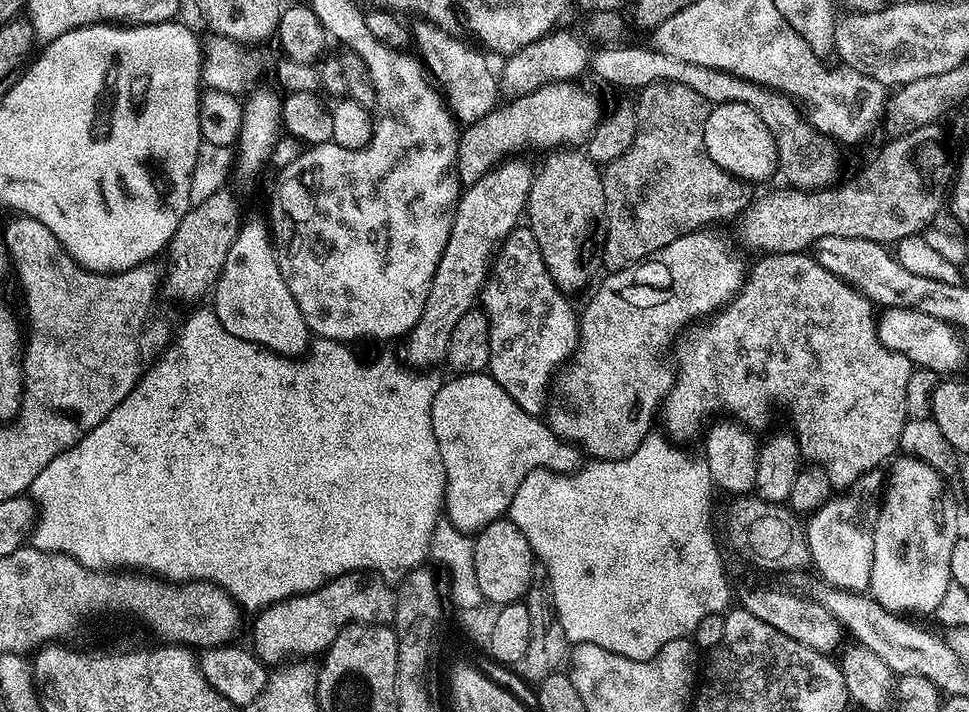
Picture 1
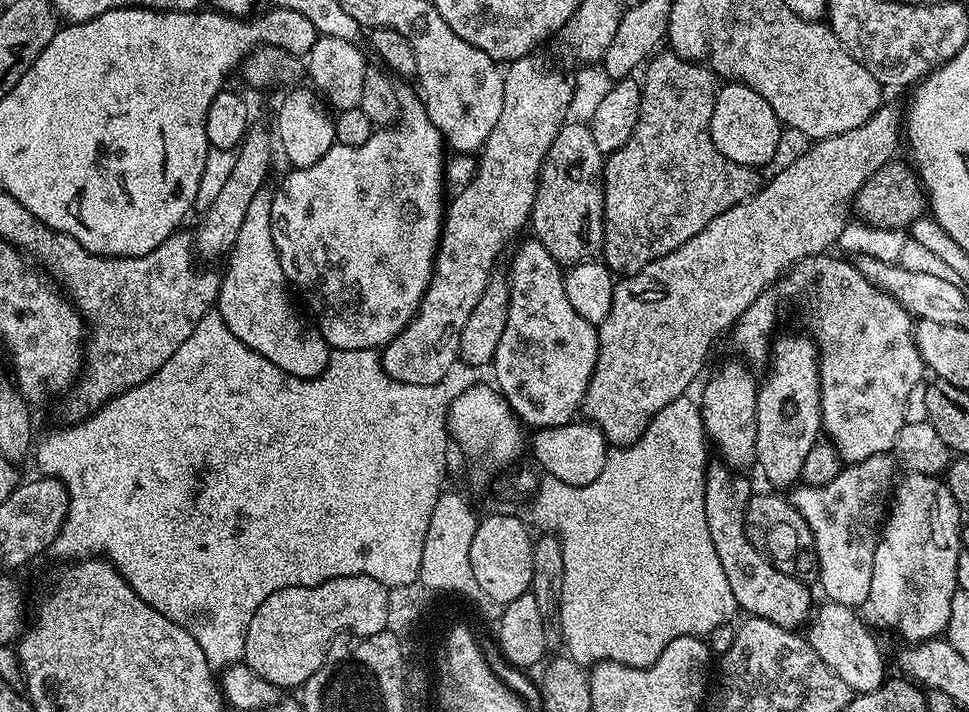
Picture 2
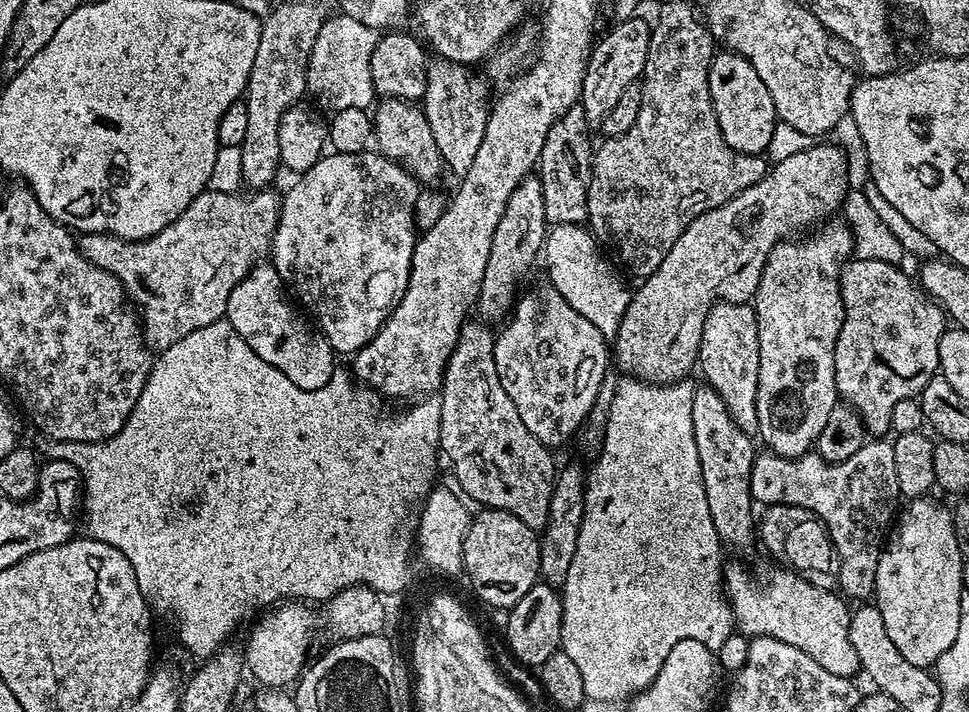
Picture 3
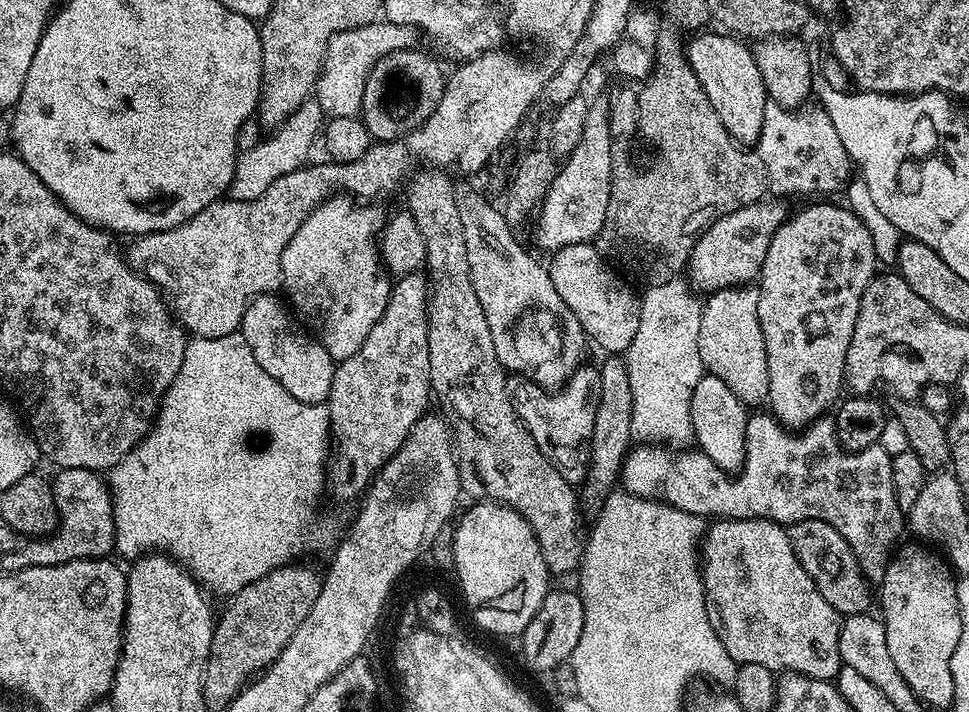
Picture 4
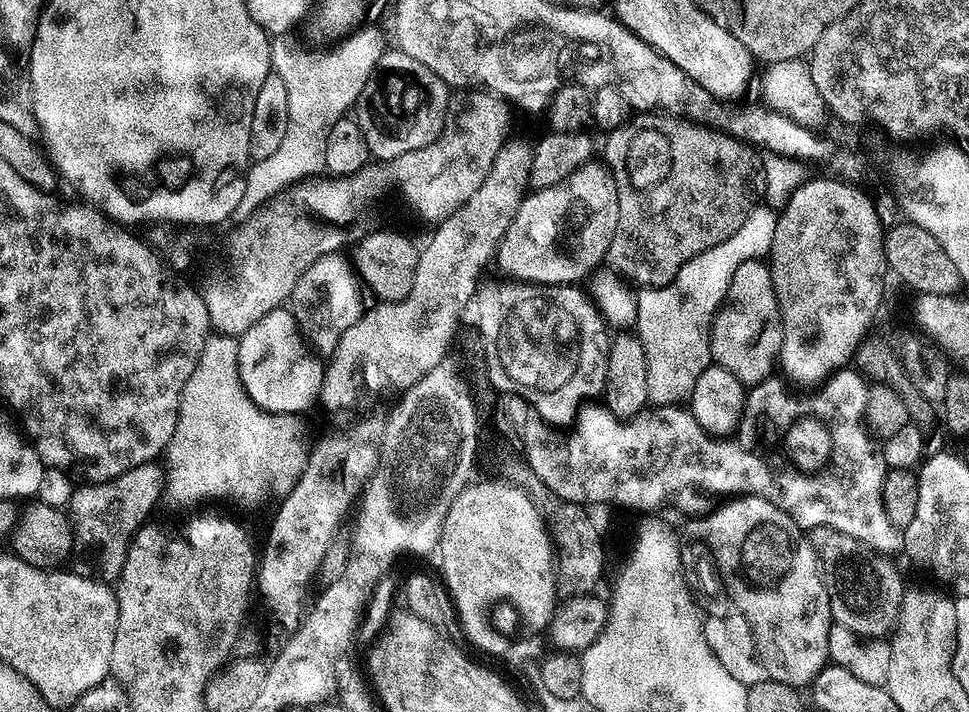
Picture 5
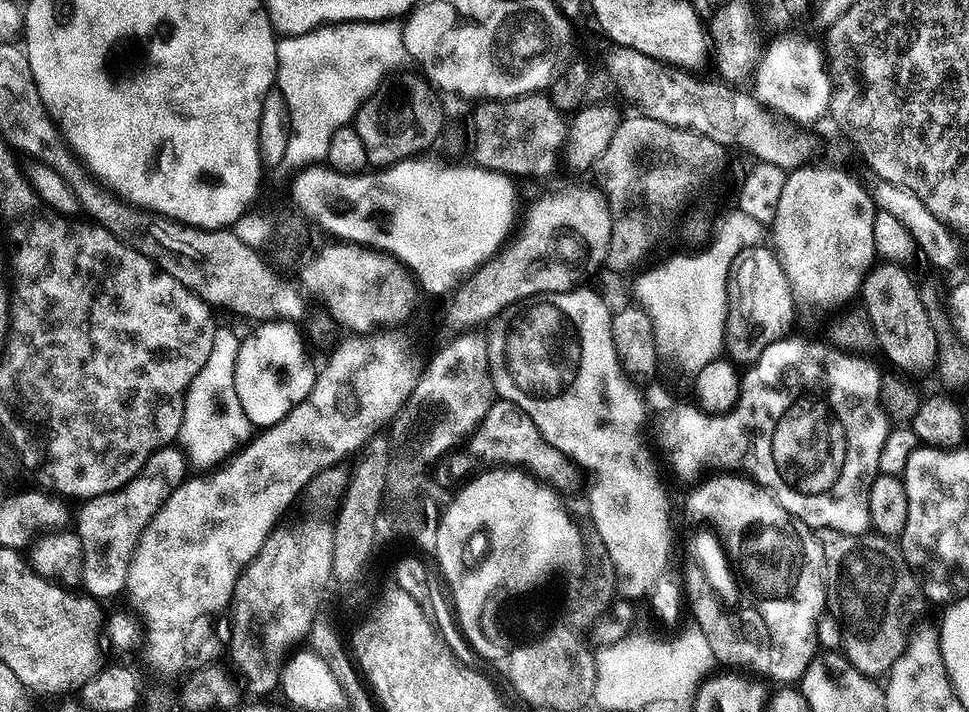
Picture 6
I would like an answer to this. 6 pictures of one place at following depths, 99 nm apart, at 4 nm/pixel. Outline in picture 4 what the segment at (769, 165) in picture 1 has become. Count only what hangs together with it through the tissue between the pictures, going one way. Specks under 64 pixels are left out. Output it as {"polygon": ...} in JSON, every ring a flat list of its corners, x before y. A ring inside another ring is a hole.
{"polygon":[[701,31,686,44,688,61,694,74,702,82,702,90,706,90,706,98,710,98,710,106,718,110,718,118,722,118,722,126,745,146,755,145,762,134,763,111,768,102,768,92,764,89,762,74,756,65,756,58,751,47,747,48,743,39,732,34,721,34,719,31]]}

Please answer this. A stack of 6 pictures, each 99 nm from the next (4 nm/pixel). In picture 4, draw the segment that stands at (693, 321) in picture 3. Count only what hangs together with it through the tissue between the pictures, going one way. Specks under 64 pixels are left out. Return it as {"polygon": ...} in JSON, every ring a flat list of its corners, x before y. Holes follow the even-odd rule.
{"polygon":[[778,198,756,200,753,204,720,216,705,228,697,237,686,265,691,285,701,293,711,294,719,289,744,286,755,281,778,226,787,220,788,209,784,203]]}

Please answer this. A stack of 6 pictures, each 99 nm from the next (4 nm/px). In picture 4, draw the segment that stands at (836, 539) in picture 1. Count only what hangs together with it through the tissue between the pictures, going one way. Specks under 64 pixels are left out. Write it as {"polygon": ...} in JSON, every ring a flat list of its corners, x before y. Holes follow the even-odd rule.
{"polygon":[[756,410,749,415,744,438,744,464,732,475,714,466,714,462,710,462,710,458,706,458,706,454,699,450,671,452,668,449,671,447,660,442,633,445,625,453,621,463,621,485,634,496,662,497,664,503,672,504,683,512,690,512,701,518,762,518,785,526,797,520,830,522,830,526,834,526,834,530,838,530,838,534,846,538,850,550,854,550,864,577,870,582,883,580,888,569,888,561,897,547,896,539,899,538,900,531,905,531,906,528,906,514,898,506,894,494,892,456,876,448,867,448,864,452,844,451,836,436,835,419,821,418,806,428,792,431,779,424,768,410]]}

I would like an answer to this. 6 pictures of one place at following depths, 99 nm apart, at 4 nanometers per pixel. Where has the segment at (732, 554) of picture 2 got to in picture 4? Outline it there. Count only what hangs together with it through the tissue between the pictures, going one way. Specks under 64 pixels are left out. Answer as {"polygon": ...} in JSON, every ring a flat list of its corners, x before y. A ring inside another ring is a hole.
{"polygon":[[706,374,698,382,698,386,694,386,694,394,690,398,690,418,695,447,704,452,706,458,714,462,714,466,729,474,735,473,744,464,744,435,749,415,749,409,740,401,738,394,732,393,730,386,722,382,722,378]]}

